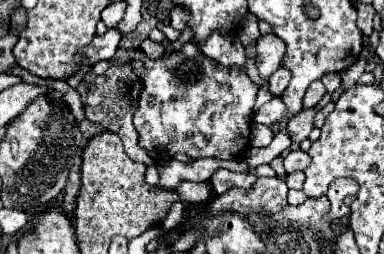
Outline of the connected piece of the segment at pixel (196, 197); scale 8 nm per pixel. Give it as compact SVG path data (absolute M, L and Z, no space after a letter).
M183 181L177 187L179 199L187 205L205 205L211 199L211 189L207 183L191 183L191 181Z

